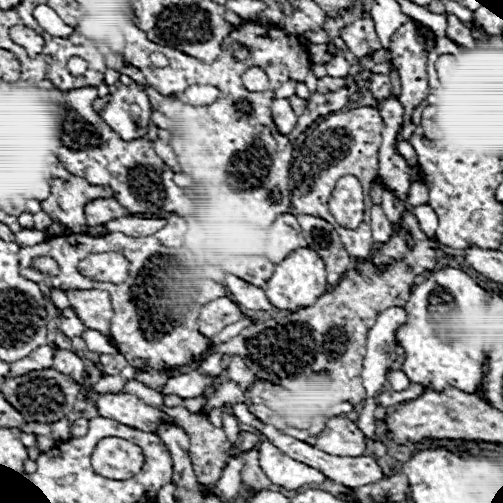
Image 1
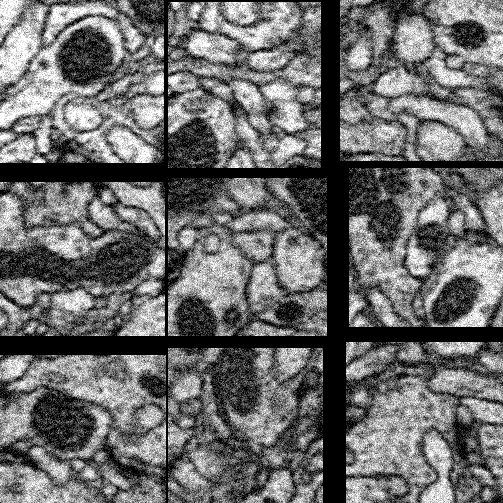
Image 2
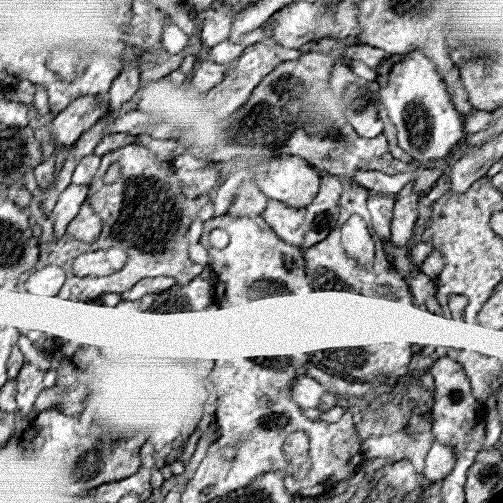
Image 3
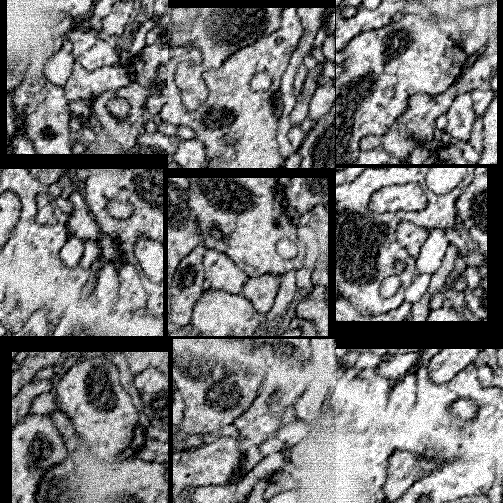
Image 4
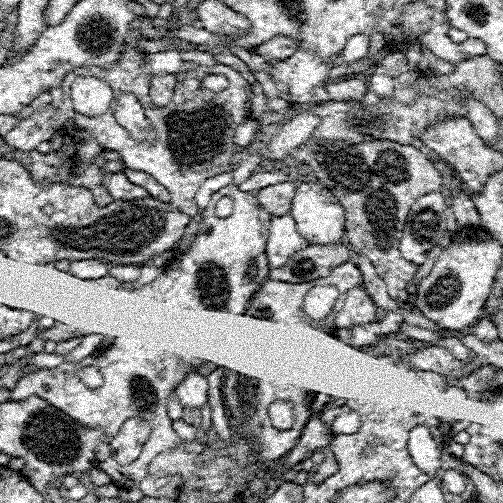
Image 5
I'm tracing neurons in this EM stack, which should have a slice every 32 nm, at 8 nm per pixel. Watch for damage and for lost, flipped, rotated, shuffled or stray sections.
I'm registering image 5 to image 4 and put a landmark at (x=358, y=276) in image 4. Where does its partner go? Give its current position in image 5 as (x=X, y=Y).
(x=223, y=114)

